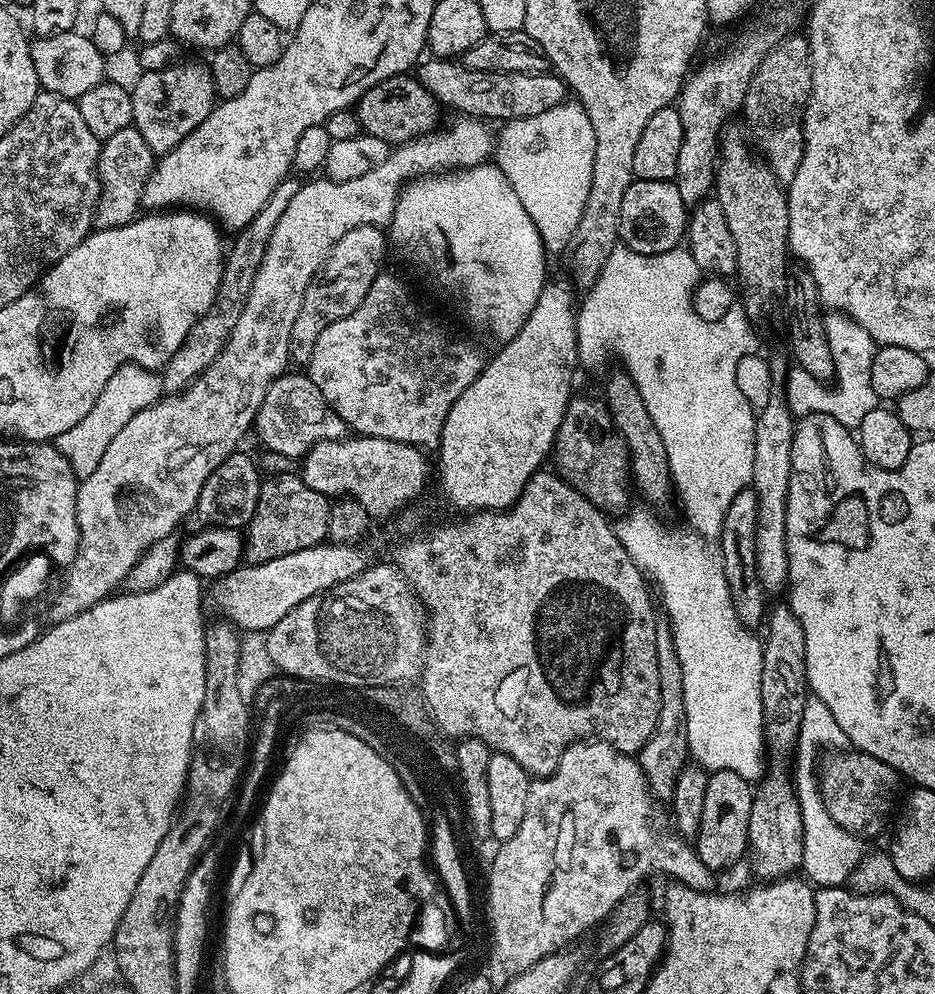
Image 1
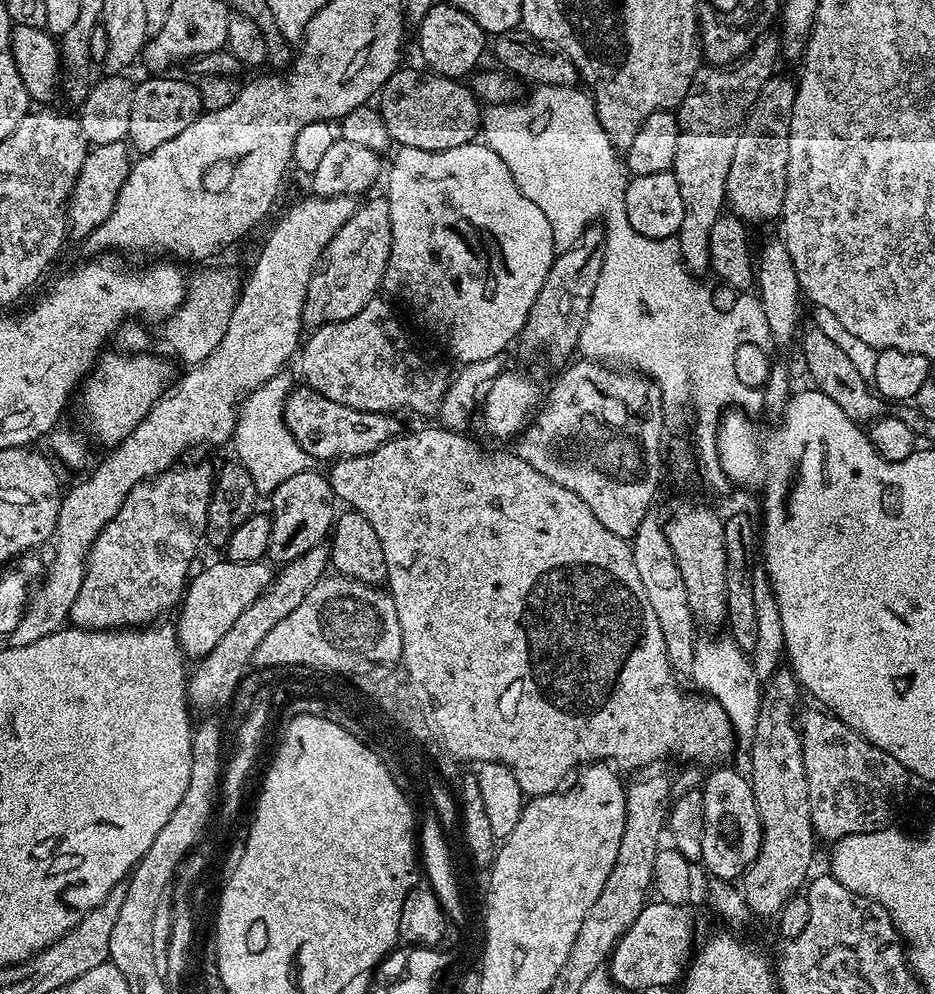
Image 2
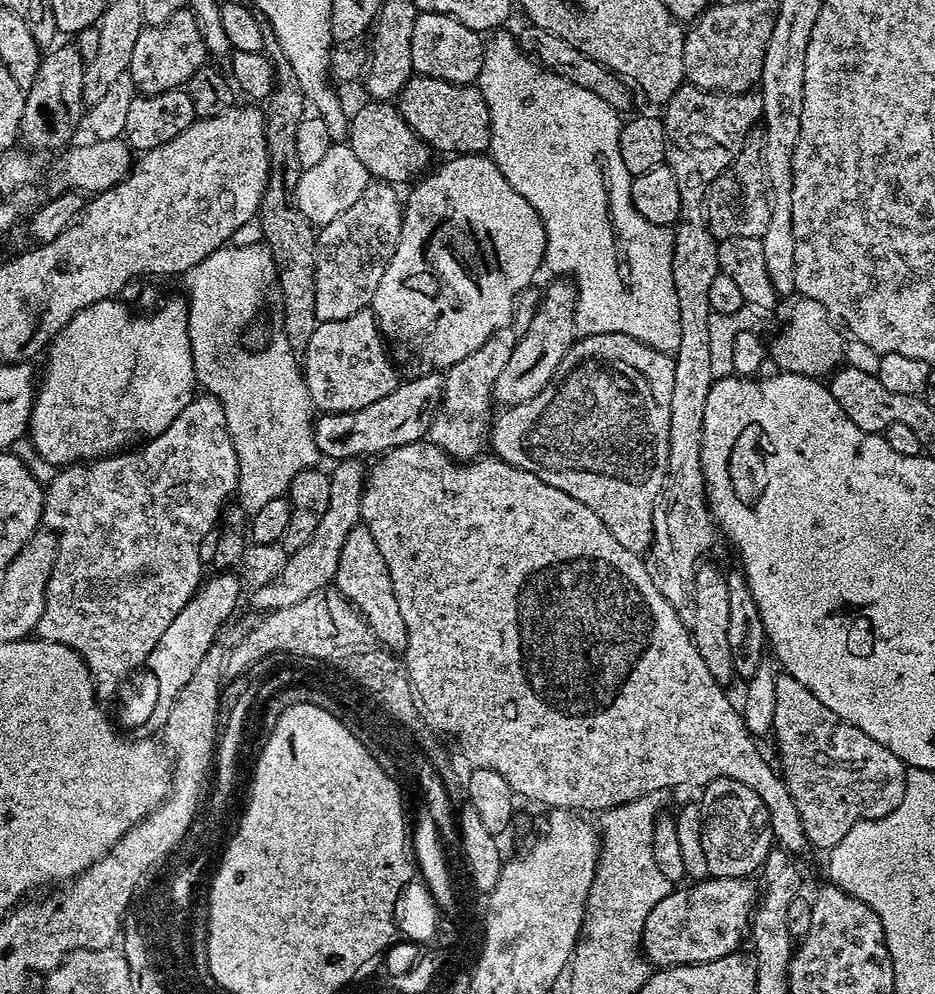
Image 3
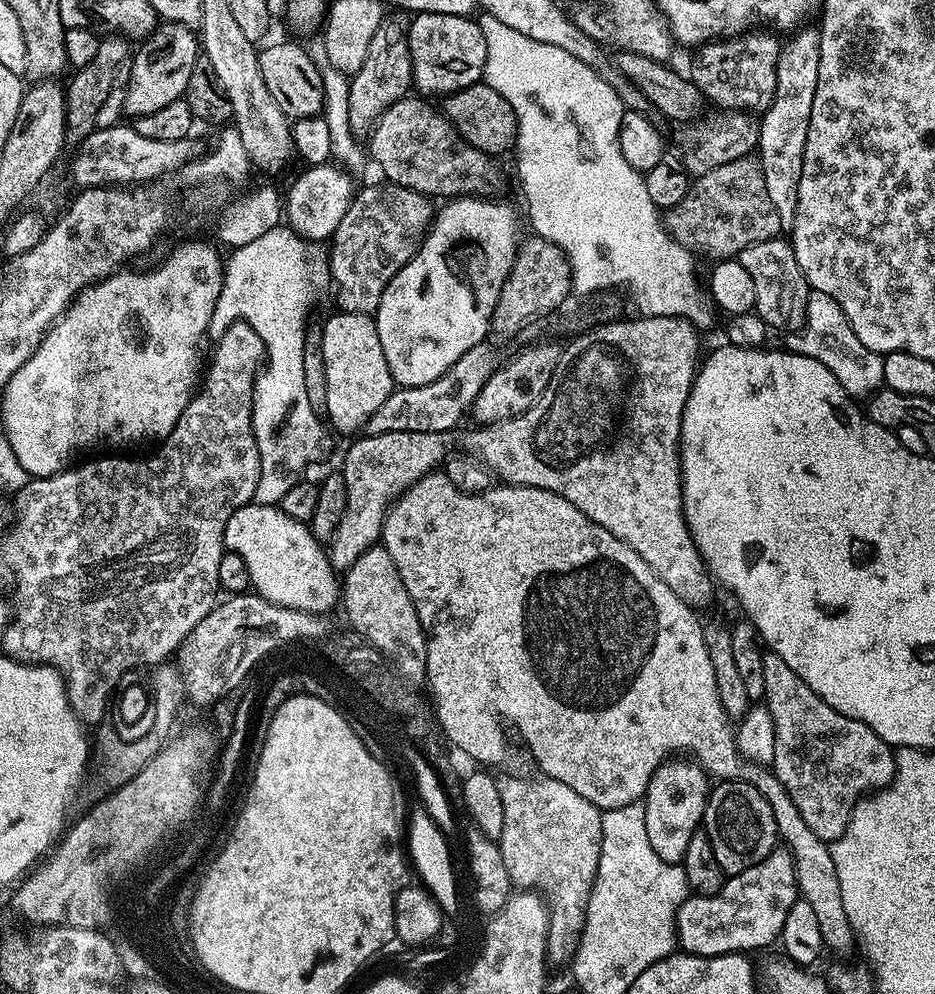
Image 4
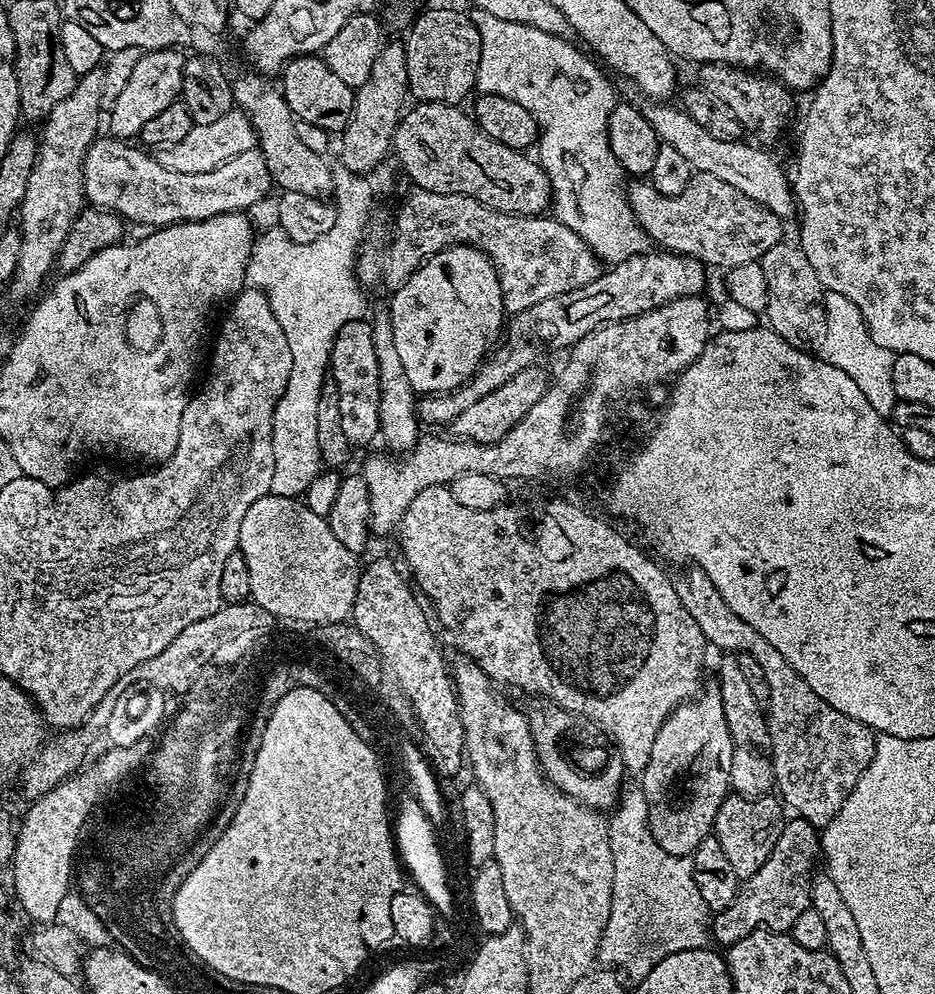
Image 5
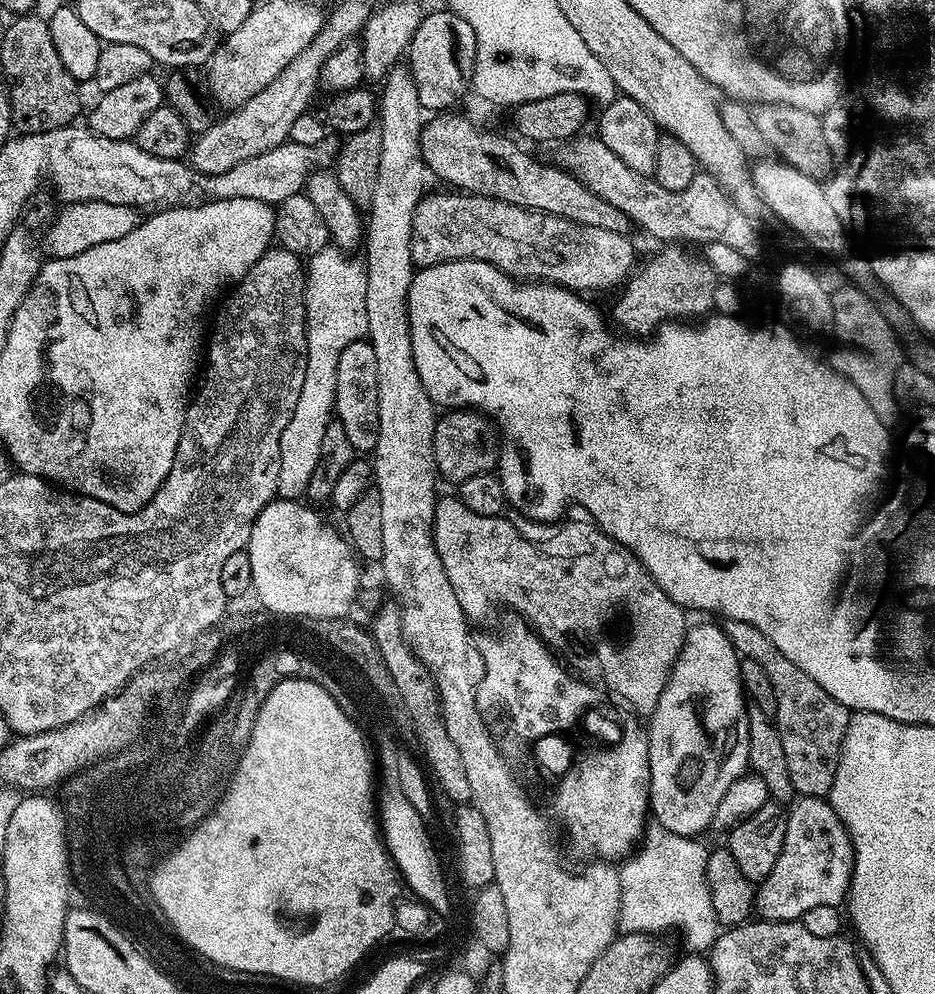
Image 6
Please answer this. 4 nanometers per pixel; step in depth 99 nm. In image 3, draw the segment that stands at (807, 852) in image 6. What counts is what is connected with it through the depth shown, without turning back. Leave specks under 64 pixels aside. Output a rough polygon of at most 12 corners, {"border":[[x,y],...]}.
{"border":[[709,878],[654,906],[642,951],[657,969],[741,951],[751,879]]}

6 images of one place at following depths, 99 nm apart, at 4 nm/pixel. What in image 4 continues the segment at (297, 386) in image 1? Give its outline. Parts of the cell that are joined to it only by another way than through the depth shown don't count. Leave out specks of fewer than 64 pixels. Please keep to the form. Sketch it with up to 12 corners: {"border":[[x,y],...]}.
{"border":[[481,342],[442,378],[397,387],[367,435],[452,432],[498,359]]}

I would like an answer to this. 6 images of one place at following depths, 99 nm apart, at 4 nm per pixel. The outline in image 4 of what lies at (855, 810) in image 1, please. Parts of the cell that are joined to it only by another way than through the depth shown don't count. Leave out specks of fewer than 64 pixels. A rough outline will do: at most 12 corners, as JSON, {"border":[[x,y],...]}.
{"border":[[764,653],[771,769],[829,842],[896,758]]}

